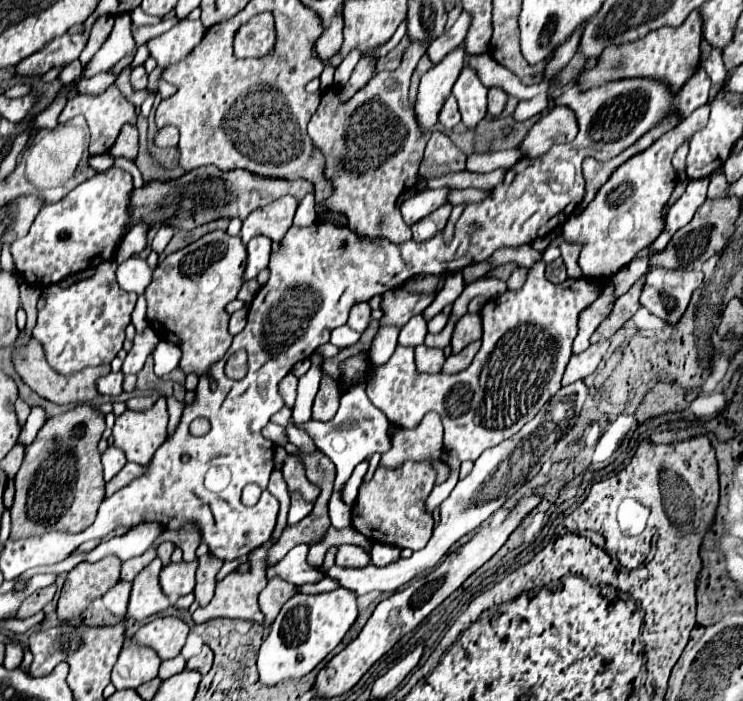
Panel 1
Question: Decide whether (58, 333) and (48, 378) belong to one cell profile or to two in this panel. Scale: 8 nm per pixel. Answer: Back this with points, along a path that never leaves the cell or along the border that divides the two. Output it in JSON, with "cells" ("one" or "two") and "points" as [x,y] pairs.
{"cells":"two","points":[[31,338],[37,339],[44,346],[46,359],[50,367],[65,376],[72,376],[74,373],[82,371],[84,367],[110,363]]}

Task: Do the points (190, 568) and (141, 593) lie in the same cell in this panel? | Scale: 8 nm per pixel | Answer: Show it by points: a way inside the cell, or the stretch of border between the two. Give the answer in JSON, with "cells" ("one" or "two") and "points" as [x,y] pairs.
{"cells":"two","points":[[164,565],[162,572],[159,576],[160,585],[162,586],[162,591],[172,600]]}

